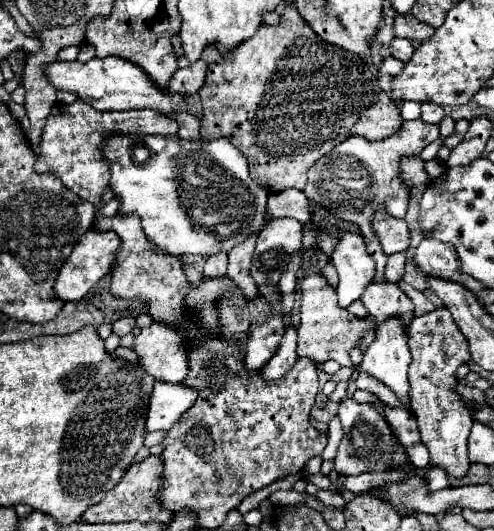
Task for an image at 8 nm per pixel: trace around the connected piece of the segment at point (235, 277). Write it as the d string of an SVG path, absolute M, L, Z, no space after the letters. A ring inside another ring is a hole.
M252 233L242 243L238 243L232 251L228 251L228 271L226 273L248 299L258 295L258 289L248 275L248 267L252 261L252 251L254 251L256 239L258 239L258 233Z

